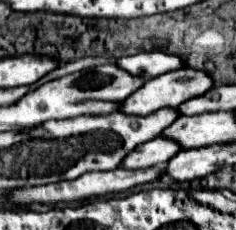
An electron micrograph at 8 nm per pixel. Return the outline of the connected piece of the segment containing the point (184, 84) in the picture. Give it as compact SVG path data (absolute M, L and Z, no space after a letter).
M180 68L146 80L130 98L120 102L120 112L146 116L160 108L176 108L188 98L204 94L214 86L212 78L194 68Z

